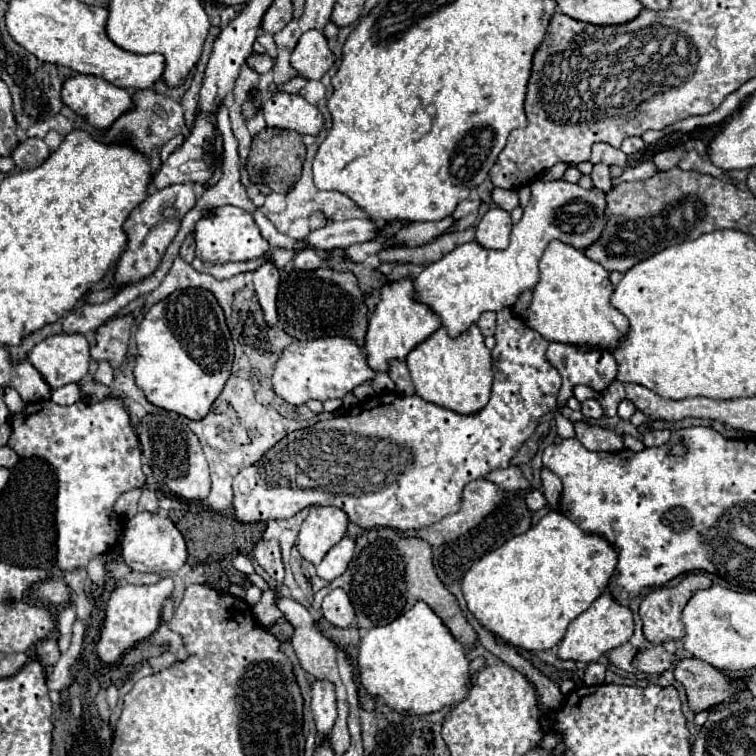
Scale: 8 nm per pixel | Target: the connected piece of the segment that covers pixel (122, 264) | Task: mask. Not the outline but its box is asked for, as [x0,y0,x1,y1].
[115,184,195,286]

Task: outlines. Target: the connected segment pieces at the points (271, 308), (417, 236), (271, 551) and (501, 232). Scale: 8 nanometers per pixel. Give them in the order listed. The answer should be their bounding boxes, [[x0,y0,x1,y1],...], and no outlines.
[[253,260,279,326],[395,216,453,246],[253,540,283,584],[477,208,511,250]]

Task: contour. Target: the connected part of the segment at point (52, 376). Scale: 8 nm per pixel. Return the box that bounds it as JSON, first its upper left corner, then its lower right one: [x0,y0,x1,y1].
[29,332,89,390]

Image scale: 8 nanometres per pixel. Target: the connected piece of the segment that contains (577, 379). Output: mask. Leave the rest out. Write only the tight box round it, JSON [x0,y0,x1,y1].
[547,342,617,406]

